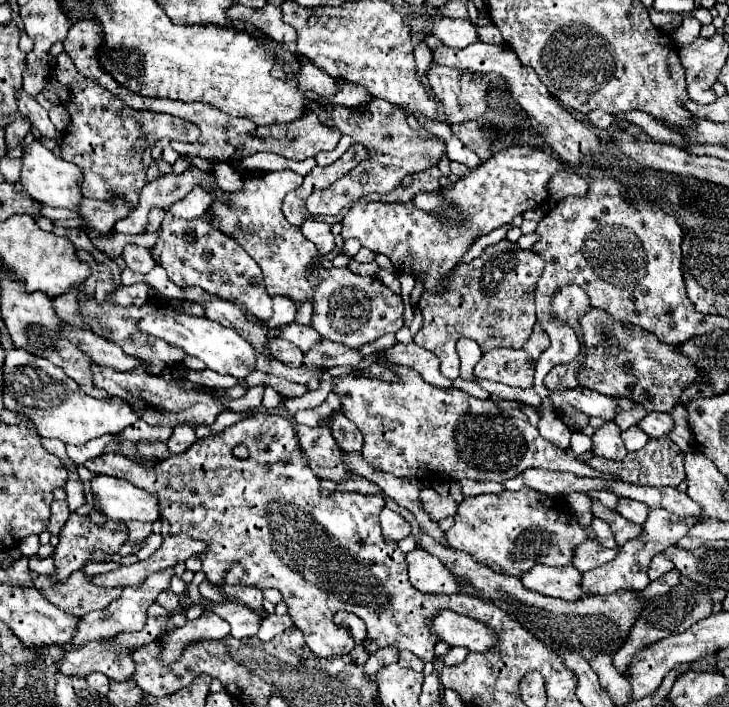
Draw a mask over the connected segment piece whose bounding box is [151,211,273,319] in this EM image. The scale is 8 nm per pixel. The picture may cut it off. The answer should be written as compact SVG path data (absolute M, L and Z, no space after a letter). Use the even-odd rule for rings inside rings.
M167 211L151 253L157 265L167 271L169 279L175 285L195 285L223 299L239 299L255 317L271 317L271 297L265 291L259 265L247 255L247 251L239 243L235 243L233 237L219 233L207 217L177 219Z

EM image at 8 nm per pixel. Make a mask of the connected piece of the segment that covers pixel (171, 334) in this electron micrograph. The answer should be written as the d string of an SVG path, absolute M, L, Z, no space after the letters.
M147 315L145 319L139 321L139 327L147 331L149 335L161 337L167 343L181 347L187 355L199 357L209 369L221 373L221 375L231 375L235 379L245 379L249 373L255 371L257 363L257 353L247 343L243 337L239 337L233 329L227 329L223 325L217 325L217 321L209 321L207 317L193 317L193 315Z

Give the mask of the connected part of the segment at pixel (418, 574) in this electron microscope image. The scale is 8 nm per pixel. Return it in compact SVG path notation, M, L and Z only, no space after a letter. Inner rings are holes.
M413 549L411 553L407 553L407 571L411 585L421 593L461 593L455 575L451 575L449 569L437 557L423 549Z

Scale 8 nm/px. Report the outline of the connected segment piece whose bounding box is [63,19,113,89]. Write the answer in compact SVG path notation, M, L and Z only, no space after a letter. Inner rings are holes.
M79 19L75 25L69 27L63 47L71 61L75 63L77 71L83 73L83 77L93 79L105 89L109 89L109 81L113 79L107 77L103 69L99 69L99 53L95 53L95 49L99 49L99 41L103 41L99 33L103 33L103 29L99 29L99 21Z

